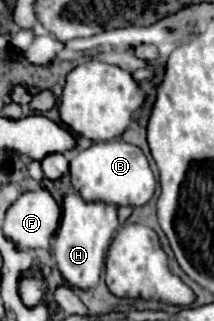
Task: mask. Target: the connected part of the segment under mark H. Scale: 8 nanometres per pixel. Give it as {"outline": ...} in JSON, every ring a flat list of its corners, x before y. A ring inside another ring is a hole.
{"outline":[[69,192,63,200,63,216,57,230,55,246,53,246,53,258,55,264,63,276,63,280,81,290,91,290,97,286,103,270,103,256,105,248,109,246,111,238,115,236,115,230,119,228,117,208,103,202,85,202,79,194]]}

